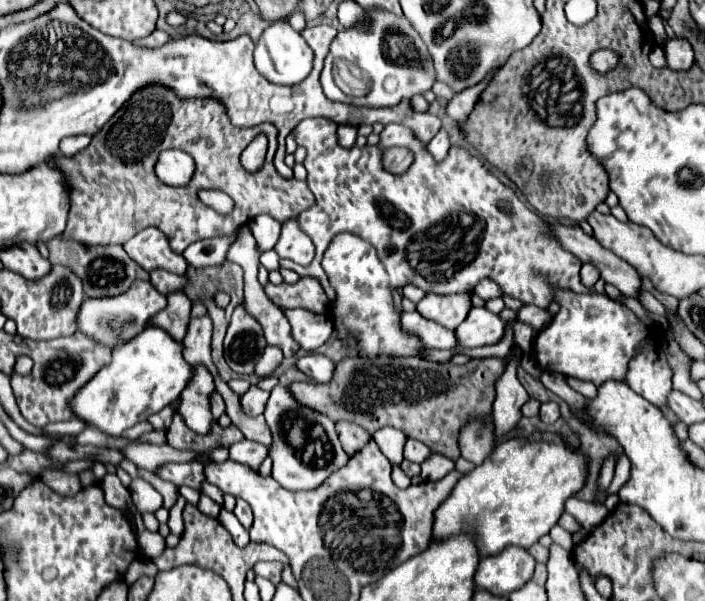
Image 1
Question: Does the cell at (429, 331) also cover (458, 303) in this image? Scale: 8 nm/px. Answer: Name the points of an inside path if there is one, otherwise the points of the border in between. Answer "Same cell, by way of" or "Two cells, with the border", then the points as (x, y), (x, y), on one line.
Two cells, with the border (416, 311), (419, 312), (419, 314), (423, 316), (423, 318), (427, 318), (427, 320), (438, 322), (439, 324), (442, 324), (445, 328), (455, 331)

